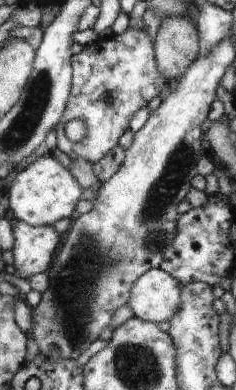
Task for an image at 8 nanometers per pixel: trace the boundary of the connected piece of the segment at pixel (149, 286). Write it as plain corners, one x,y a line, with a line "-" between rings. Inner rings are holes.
161,267
147,271
145,275
137,280
134,287
131,288
131,302
128,303
131,312
135,317
151,321
155,324
159,322
170,322
171,318
179,312
182,307
183,284
170,273
164,271

